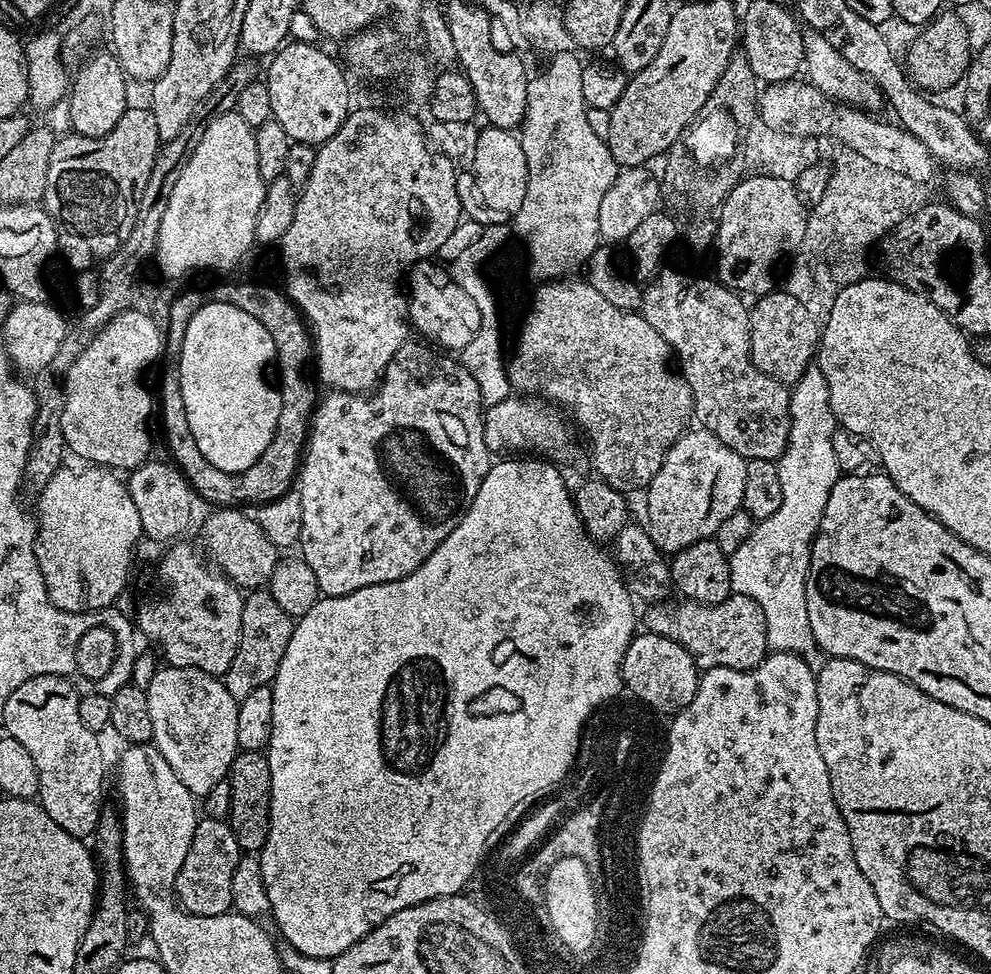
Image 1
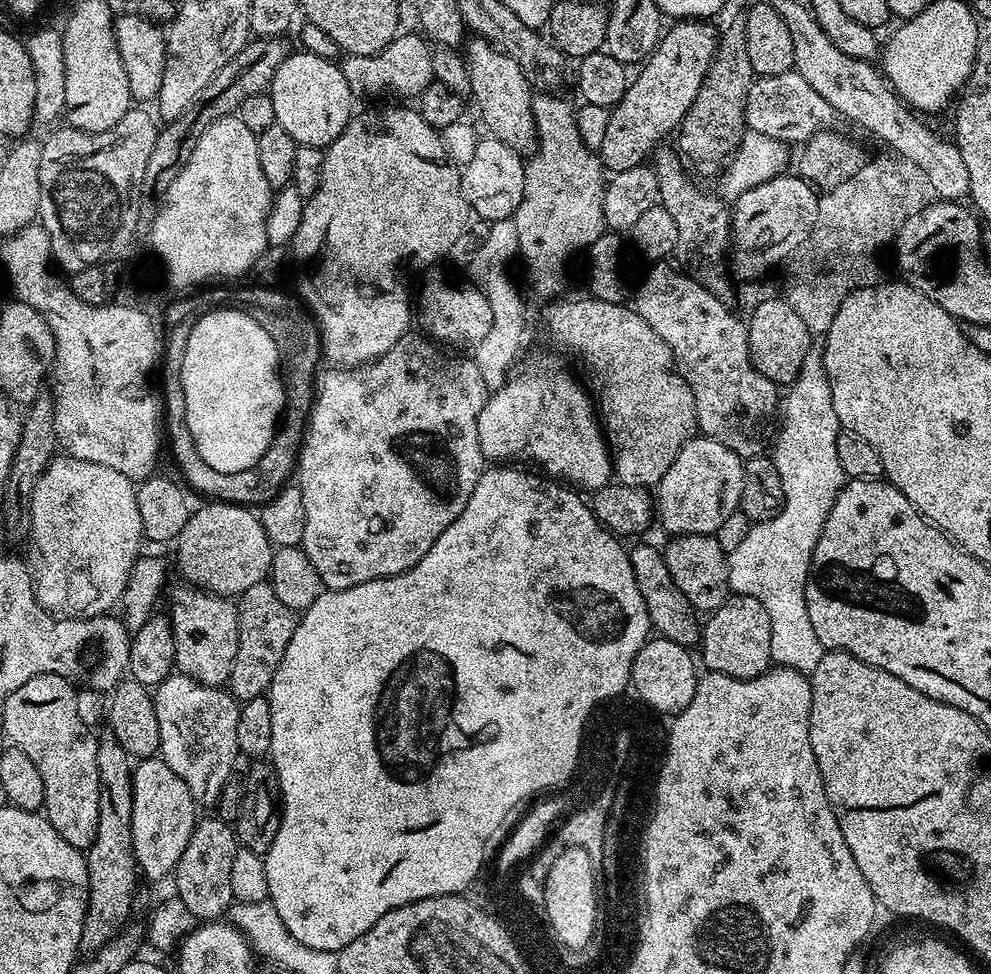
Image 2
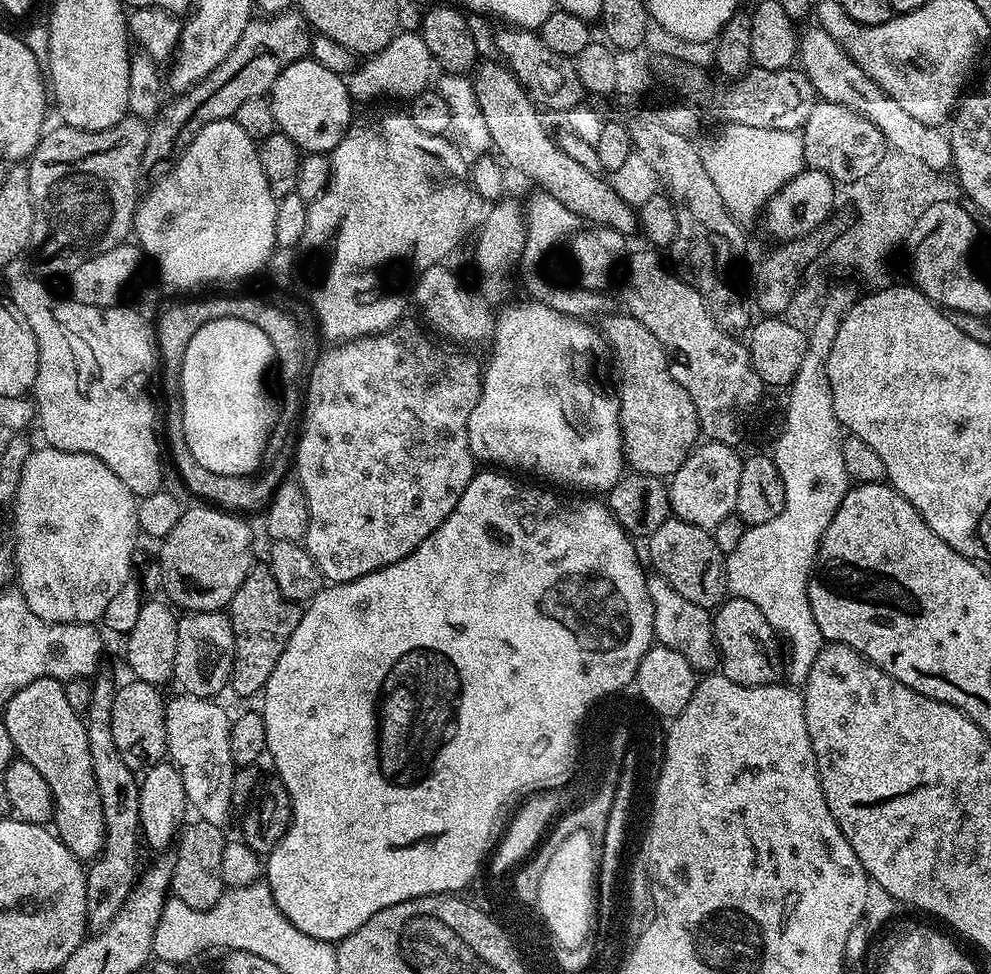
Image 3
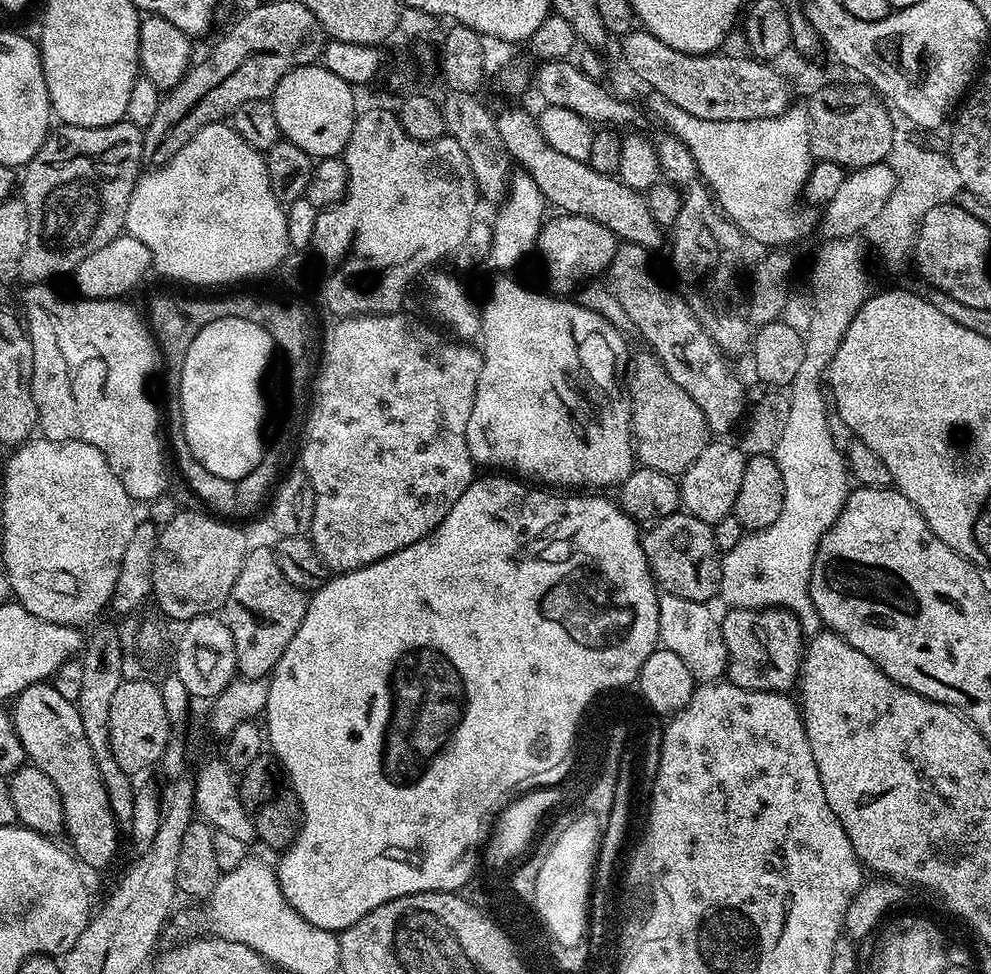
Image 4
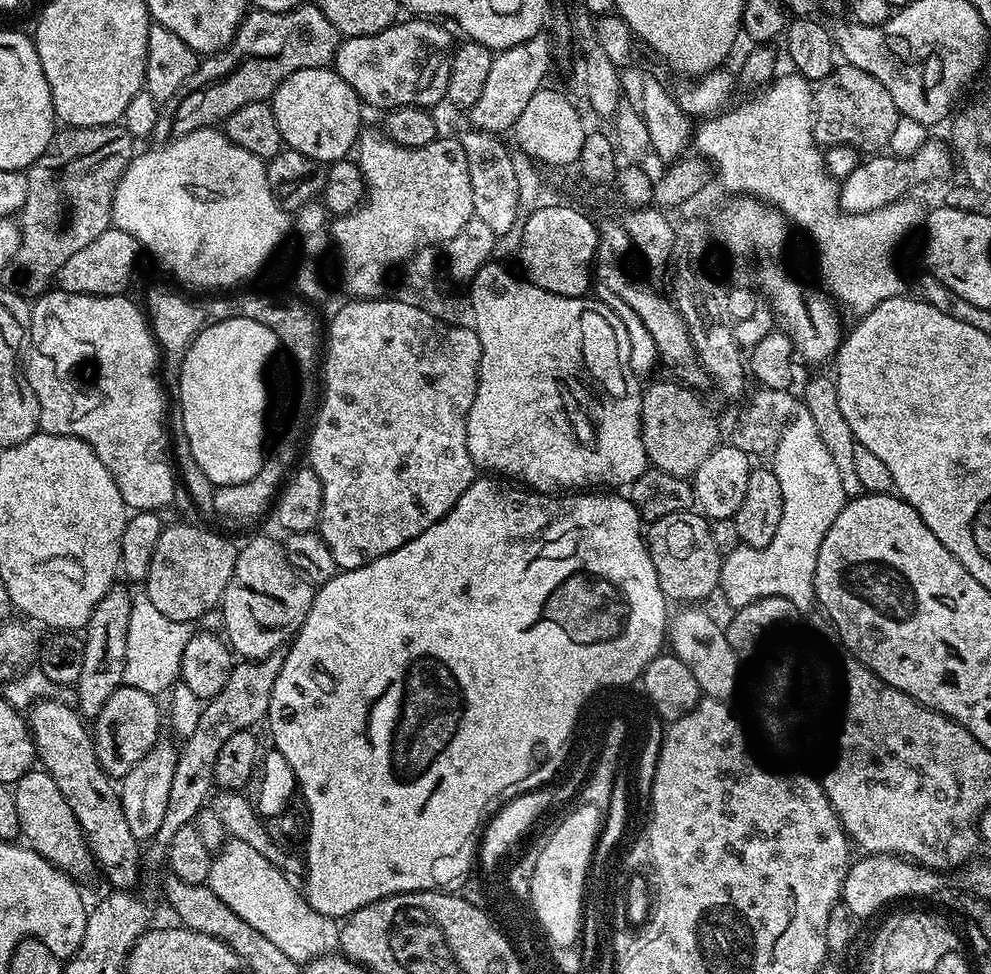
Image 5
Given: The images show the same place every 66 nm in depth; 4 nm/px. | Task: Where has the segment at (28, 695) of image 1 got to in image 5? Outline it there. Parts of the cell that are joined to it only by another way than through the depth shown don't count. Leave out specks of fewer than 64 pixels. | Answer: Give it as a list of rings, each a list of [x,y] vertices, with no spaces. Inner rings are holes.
[[[41,698],[27,713],[26,719],[32,729],[32,741],[36,743],[38,764],[43,771],[58,782],[66,806],[74,810],[74,818],[84,832],[98,868],[108,875],[111,887],[116,890],[132,890],[140,880],[141,841],[130,834],[126,814],[122,814],[122,802],[113,777],[98,762],[89,725],[71,703],[63,704],[53,698]]]

